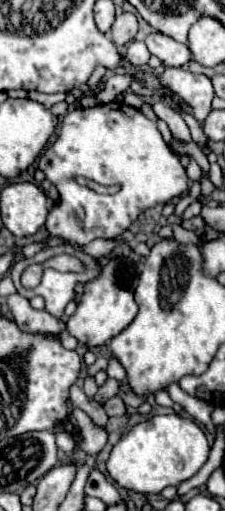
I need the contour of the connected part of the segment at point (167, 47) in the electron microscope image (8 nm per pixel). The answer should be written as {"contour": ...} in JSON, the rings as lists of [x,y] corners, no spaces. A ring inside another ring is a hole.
{"contour":[[[152,32],[146,36],[146,46],[148,50],[158,56],[164,64],[170,64],[170,66],[184,66],[192,60],[192,54],[190,54],[190,48],[186,44],[180,44],[160,32]]]}

